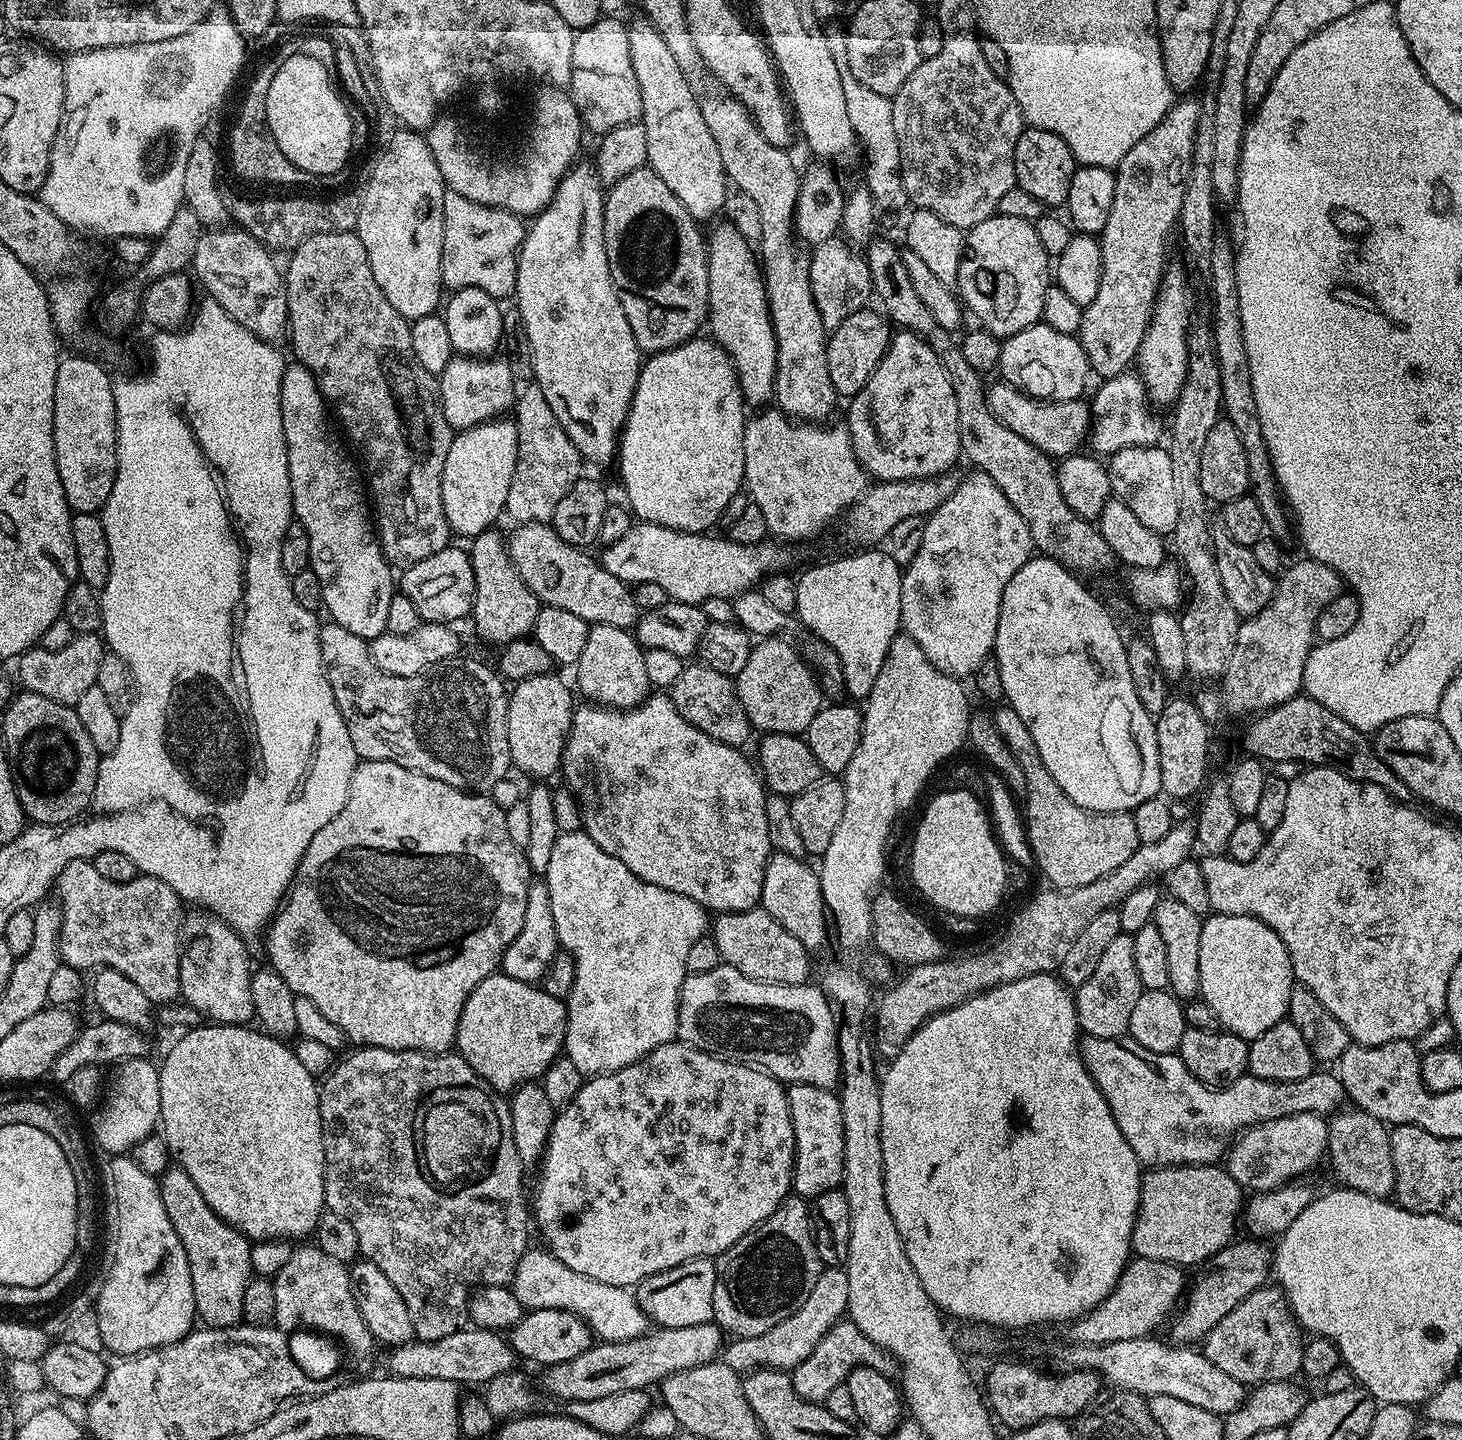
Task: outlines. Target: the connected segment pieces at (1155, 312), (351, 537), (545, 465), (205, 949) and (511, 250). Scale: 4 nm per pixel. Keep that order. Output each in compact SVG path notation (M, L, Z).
M1169 267L1164 273L1164 279L1160 282L1160 290L1156 293L1156 302L1152 305L1152 315L1148 321L1148 328L1144 331L1144 337L1134 359L1138 375L1144 383L1144 391L1151 403L1171 405L1183 391L1185 381L1188 379L1187 340L1190 329L1188 320L1188 284L1184 281L1184 272L1180 268Z
M299 362L289 363L280 383L280 409L292 515L306 530L306 538L310 542L308 562L321 583L322 604L325 609L328 607L332 615L329 617L350 630L350 634L371 641L386 632L386 614L390 614L390 602L394 595L393 569L380 548L361 481L360 484L356 481L355 474L340 457L328 433L325 404L310 370L303 368Z
M528 382L514 400L512 408L513 425L516 429L516 462L514 474L511 476L510 486L505 500L505 511L516 520L515 523L549 523L553 516L554 506L568 492L574 481L581 477L580 464L582 457L576 448L568 446L567 436L550 410L542 390L534 382Z
M192 910L182 920L180 946L180 996L183 1003L217 1024L244 1026L255 1017L250 994L253 969L248 968L249 945L218 916Z
M457 192L444 193L444 241L440 259L443 283L452 290L477 287L497 298L511 297L516 290L516 261L526 228L521 217L468 200Z

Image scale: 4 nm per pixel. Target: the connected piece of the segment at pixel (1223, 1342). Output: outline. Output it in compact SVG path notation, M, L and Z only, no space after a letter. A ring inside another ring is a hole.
M1276 1286L1255 1288L1202 1341L1202 1353L1245 1386L1255 1386L1267 1380L1287 1381L1300 1372L1303 1345L1302 1332L1288 1307L1288 1300Z

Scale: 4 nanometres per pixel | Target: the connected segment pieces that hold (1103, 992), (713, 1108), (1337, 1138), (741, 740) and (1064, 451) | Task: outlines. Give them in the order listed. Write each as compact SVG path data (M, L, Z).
M1128 934L1116 936L1114 942L1110 942L1110 946L1106 946L1106 951L1102 953L1102 959L1098 961L1094 974L1090 974L1090 978L1086 978L1086 982L1082 982L1082 986L1075 989L1076 1021L1080 1024L1081 1033L1094 1038L1123 1037L1131 1026L1131 1015L1134 1006L1138 1003L1141 991L1142 985L1138 978L1138 966L1134 966L1134 942L1132 936Z
M669 1042L616 1072L605 1072L603 1076L585 1079L576 1091L576 1097L555 1113L548 1143L538 1164L540 1177L536 1180L536 1197L531 1197L530 1208L534 1213L535 1227L537 1224L544 1235L543 1243L547 1251L566 1266L570 1266L570 1270L586 1274L586 1278L594 1278L610 1286L631 1289L647 1276L670 1270L687 1260L699 1256L719 1256L751 1228L758 1227L762 1221L770 1218L770 1214L774 1214L776 1207L789 1195L795 1157L792 1115L788 1109L788 1094L781 1081L763 1068L721 1058L694 1048L691 1044Z
M1342 1106L1328 1121L1328 1162L1334 1166L1343 1184L1351 1191L1376 1199L1387 1199L1395 1193L1396 1171L1393 1166L1391 1133L1383 1120L1366 1114L1355 1106Z
M699 662L689 663L678 674L678 682L672 684L670 695L678 714L702 730L702 734L732 748L740 748L747 742L750 725L736 696L736 687L729 677L718 674L718 670L710 670L710 666Z
M997 382L989 383L986 388L988 408L1000 419L1018 438L1026 438L1038 450L1053 458L1063 458L1073 453L1079 453L1083 442L1089 439L1092 414L1083 399L1074 400L1035 400L1019 392L1013 384Z

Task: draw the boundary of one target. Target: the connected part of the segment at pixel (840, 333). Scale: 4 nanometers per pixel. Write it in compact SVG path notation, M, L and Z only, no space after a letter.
M857 310L847 316L837 328L831 329L824 353L830 382L841 397L851 398L872 377L872 371L880 365L880 359L888 349L890 324L879 311Z

